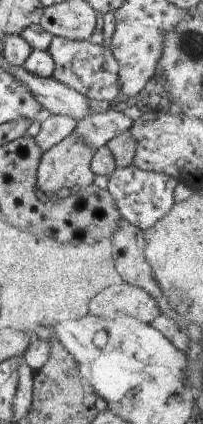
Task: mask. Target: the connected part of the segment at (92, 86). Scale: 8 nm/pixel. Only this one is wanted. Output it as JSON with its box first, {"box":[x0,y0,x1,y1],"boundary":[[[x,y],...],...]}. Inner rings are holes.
{"box":[47,36,119,101],"boundary":[[[53,36],[47,52],[54,60],[52,77],[60,83],[76,90],[90,100],[118,101],[119,65],[110,49],[97,45],[88,40],[69,40],[60,36]]]}

